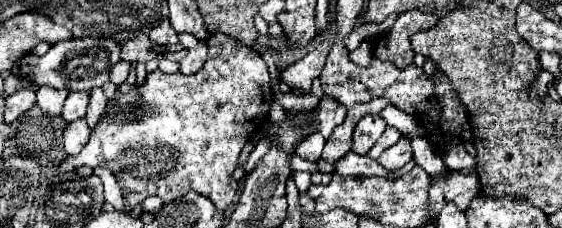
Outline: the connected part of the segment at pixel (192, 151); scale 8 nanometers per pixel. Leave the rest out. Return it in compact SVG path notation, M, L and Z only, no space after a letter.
M213 33L209 39L209 57L201 71L193 75L165 75L159 69L147 73L147 79L139 89L117 93L115 99L107 103L105 115L97 129L93 129L89 143L81 149L81 153L65 157L57 167L59 173L77 171L81 165L91 169L109 169L121 185L125 207L131 211L149 195L173 201L191 189L211 197L219 211L227 211L239 199L239 181L231 177L239 165L239 153L247 139L251 139L251 135L265 123L271 101L269 71L259 53L243 43L237 43L233 37Z

